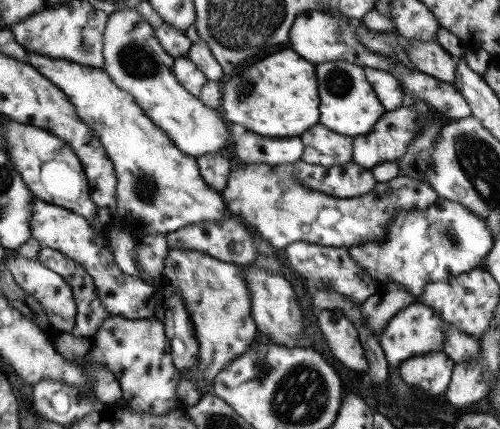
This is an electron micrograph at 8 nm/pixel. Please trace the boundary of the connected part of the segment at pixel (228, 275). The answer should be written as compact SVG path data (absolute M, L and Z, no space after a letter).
M171 249L163 258L162 272L165 285L175 290L183 300L197 340L198 374L210 381L206 391L211 394L211 381L217 372L245 353L255 336L249 291L245 287L241 266L213 259L192 249Z

